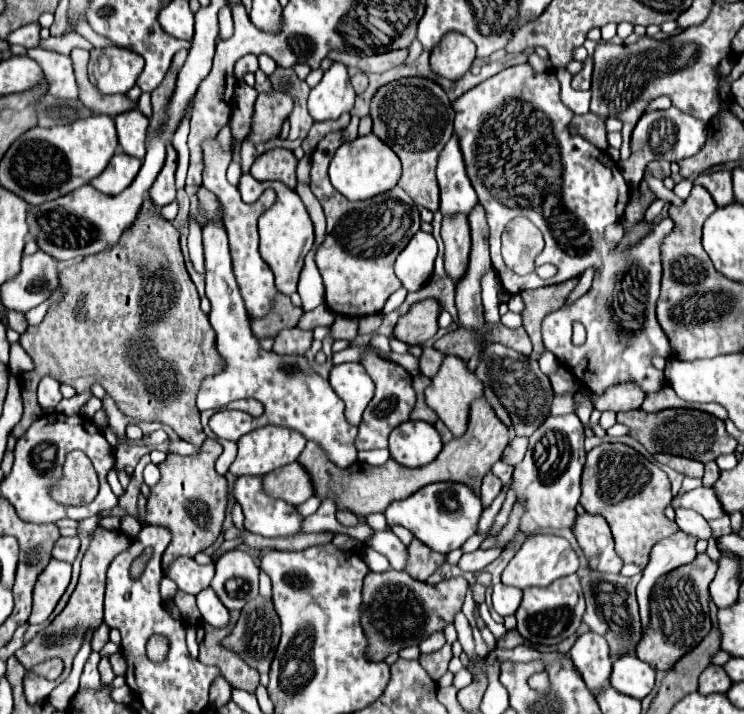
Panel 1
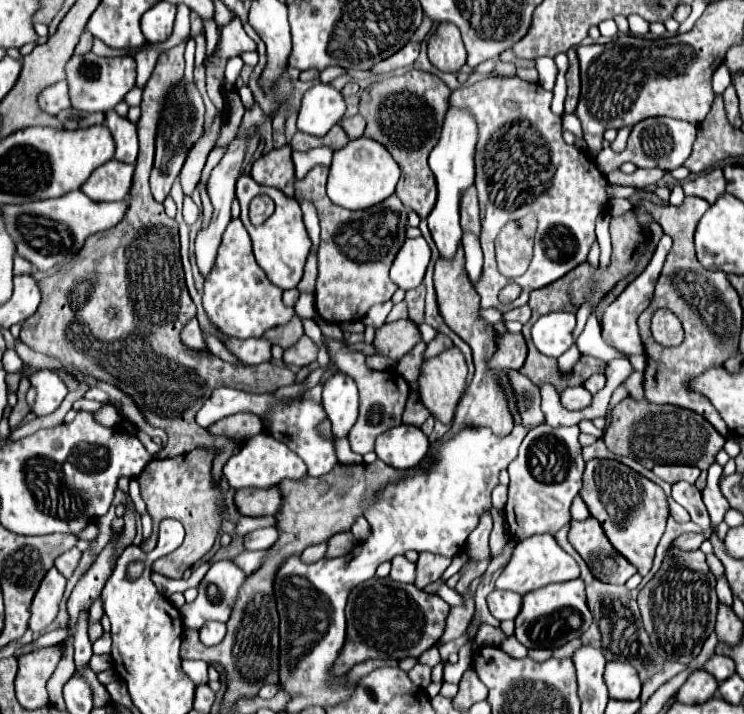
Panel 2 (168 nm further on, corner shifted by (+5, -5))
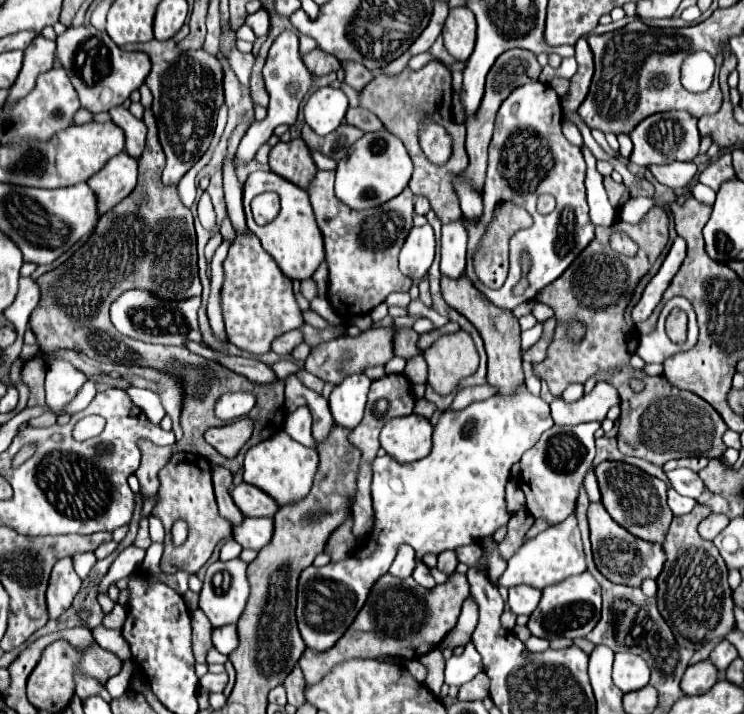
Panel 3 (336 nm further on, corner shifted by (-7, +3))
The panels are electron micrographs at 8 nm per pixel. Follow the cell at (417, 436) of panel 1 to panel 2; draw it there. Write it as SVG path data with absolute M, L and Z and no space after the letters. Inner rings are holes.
M398 425L376 437L374 453L394 469L412 469L428 453L428 437L414 425Z

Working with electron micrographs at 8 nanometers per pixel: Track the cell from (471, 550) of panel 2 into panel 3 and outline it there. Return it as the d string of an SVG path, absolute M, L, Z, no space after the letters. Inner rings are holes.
M484 537L482 547L486 549L486 557L488 557L488 577L496 585L498 583L498 577L506 569L506 559L502 559L500 549L498 549L498 543L492 537Z

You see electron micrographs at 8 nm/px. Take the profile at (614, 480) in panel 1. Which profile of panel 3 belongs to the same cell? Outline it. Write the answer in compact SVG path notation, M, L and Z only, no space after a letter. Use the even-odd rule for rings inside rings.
M602 461L594 469L602 493L602 505L612 515L612 519L622 525L626 531L630 531L634 537L642 537L644 541L652 543L664 543L664 537L668 535L670 523L674 519L674 513L668 509L666 503L666 483L658 477L652 477L644 473L642 469L620 463L620 461Z

